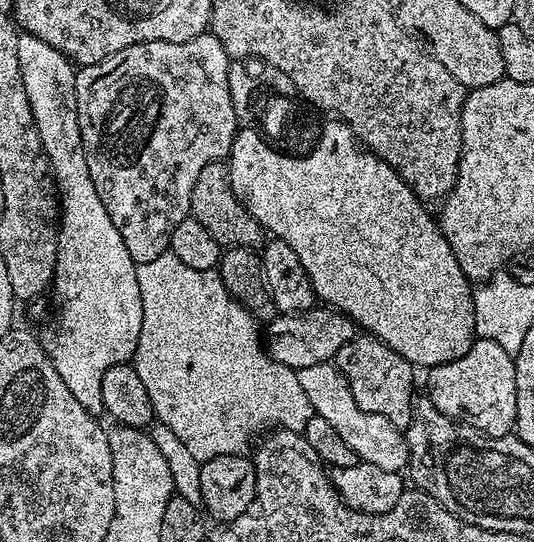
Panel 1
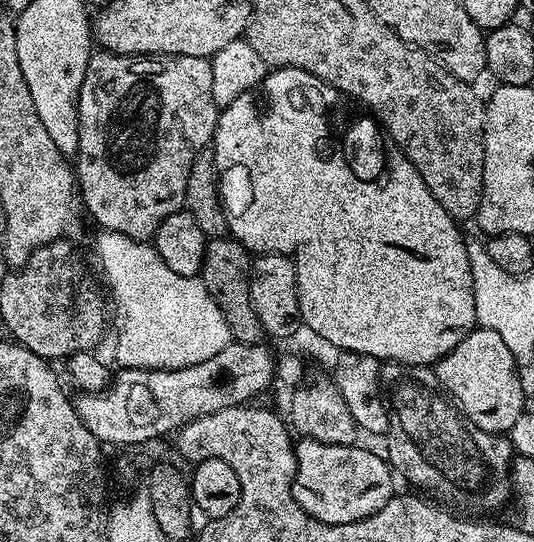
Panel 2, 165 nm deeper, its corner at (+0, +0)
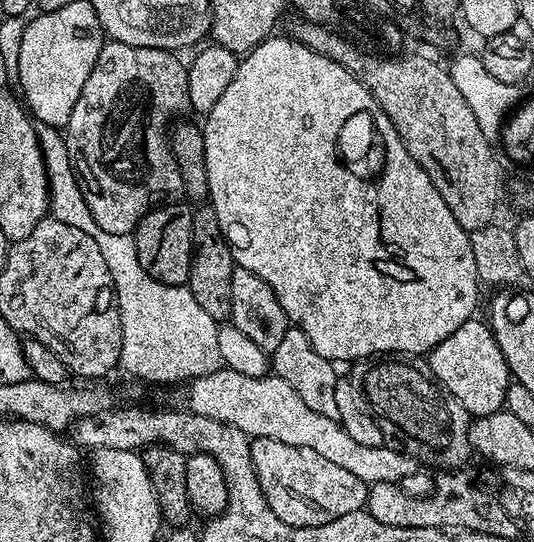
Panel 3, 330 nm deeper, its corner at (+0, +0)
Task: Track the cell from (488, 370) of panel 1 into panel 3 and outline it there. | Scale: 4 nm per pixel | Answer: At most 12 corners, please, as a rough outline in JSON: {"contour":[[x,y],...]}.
{"contour":[[483,319],[426,356],[472,418],[501,411],[506,358]]}

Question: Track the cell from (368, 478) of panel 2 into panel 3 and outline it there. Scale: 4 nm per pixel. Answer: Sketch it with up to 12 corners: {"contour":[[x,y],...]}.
{"contour":[[250,446],[270,510],[290,526],[359,512],[368,485],[306,446]]}

